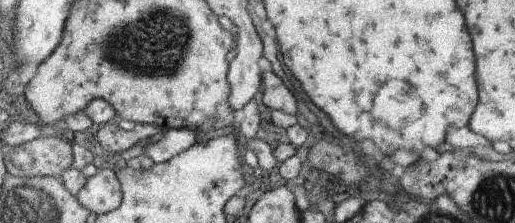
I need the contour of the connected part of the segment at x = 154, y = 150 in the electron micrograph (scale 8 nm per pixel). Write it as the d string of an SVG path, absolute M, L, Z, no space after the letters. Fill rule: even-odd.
M193 128L174 129L171 134L157 142L143 141L144 152L155 163L169 162L171 158L189 150L197 142L197 134ZM145 142L147 143L145 146Z

